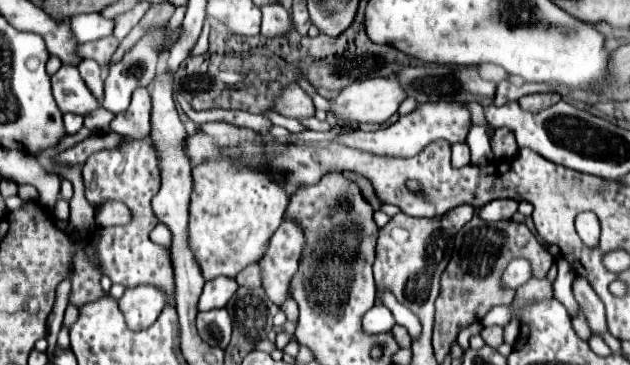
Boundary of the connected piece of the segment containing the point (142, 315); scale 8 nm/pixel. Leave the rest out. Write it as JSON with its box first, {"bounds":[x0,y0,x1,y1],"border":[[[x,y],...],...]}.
{"bounds":[117,285,165,331],"border":[[[141,285],[127,289],[117,303],[121,313],[125,315],[127,327],[141,331],[155,323],[161,309],[165,307],[165,295],[153,285]]]}

